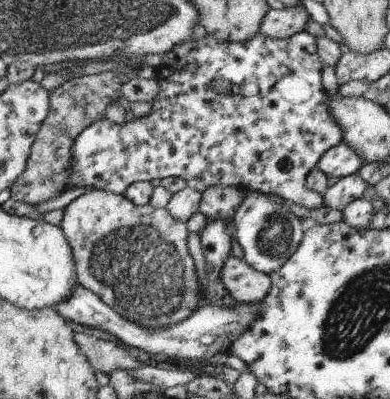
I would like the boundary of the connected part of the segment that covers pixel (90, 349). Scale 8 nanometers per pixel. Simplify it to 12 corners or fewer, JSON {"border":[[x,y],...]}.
{"border":[[75,332],[74,341],[95,372],[145,365],[136,351],[113,340]]}

